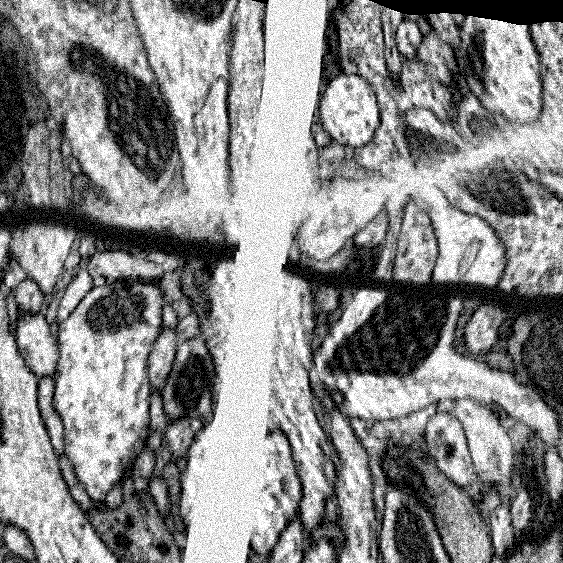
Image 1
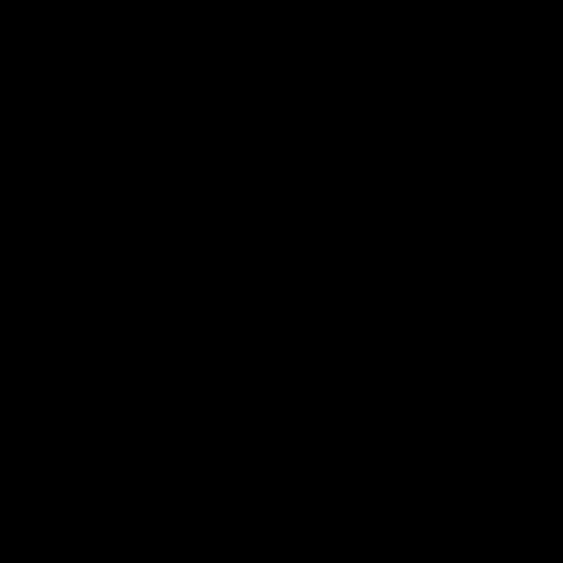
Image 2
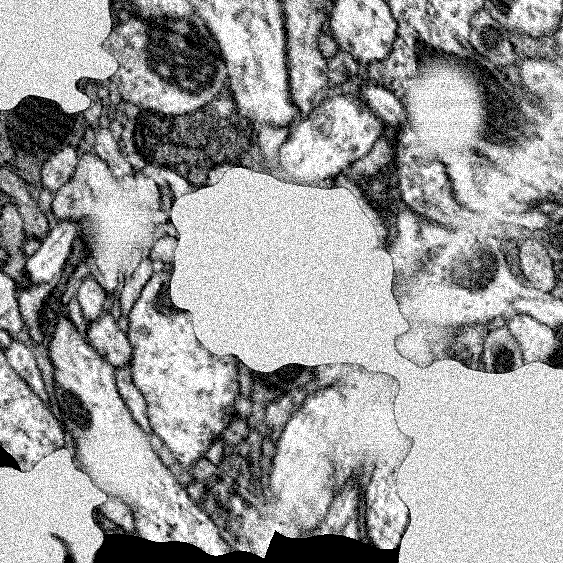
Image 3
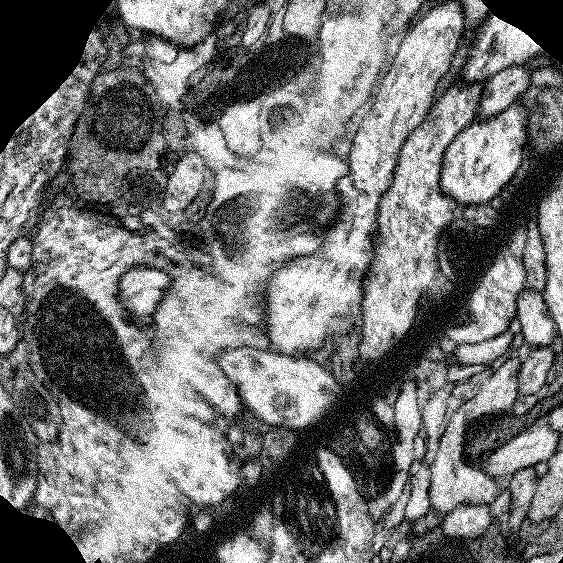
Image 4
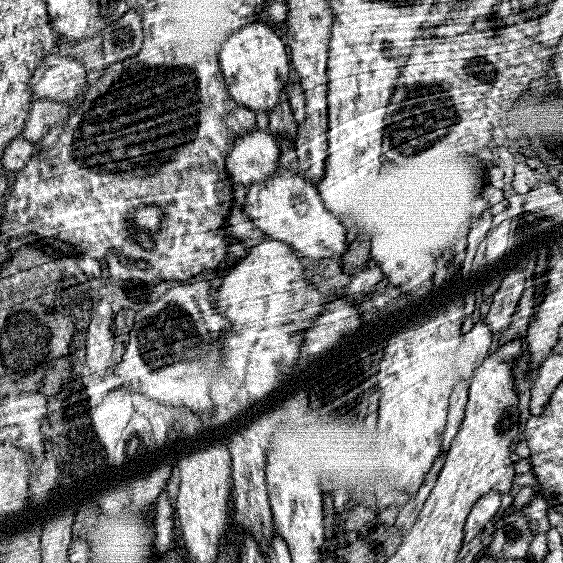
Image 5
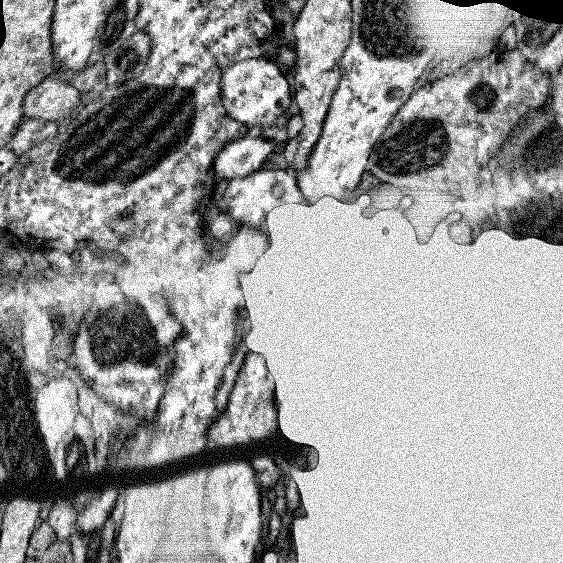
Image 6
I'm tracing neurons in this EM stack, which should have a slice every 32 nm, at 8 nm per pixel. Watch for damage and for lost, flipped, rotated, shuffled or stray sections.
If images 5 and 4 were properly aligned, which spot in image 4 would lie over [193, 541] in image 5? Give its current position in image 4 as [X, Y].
[433, 21]

